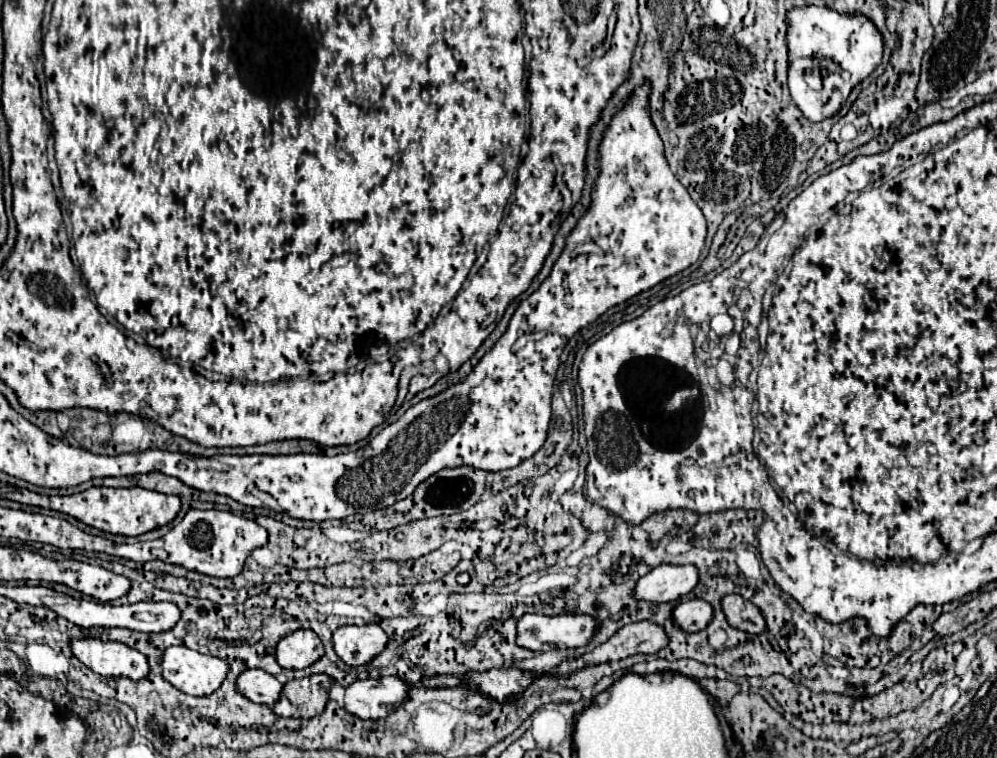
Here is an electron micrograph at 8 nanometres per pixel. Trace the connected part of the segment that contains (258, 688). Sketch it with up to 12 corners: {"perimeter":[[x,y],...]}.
{"perimeter":[[248,669],[238,691],[250,701],[278,703],[282,687],[274,675]]}

